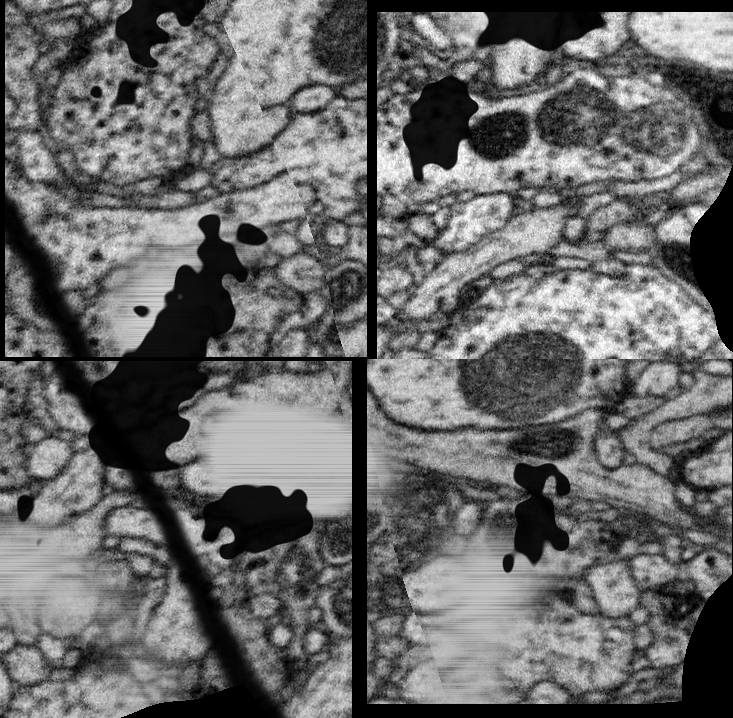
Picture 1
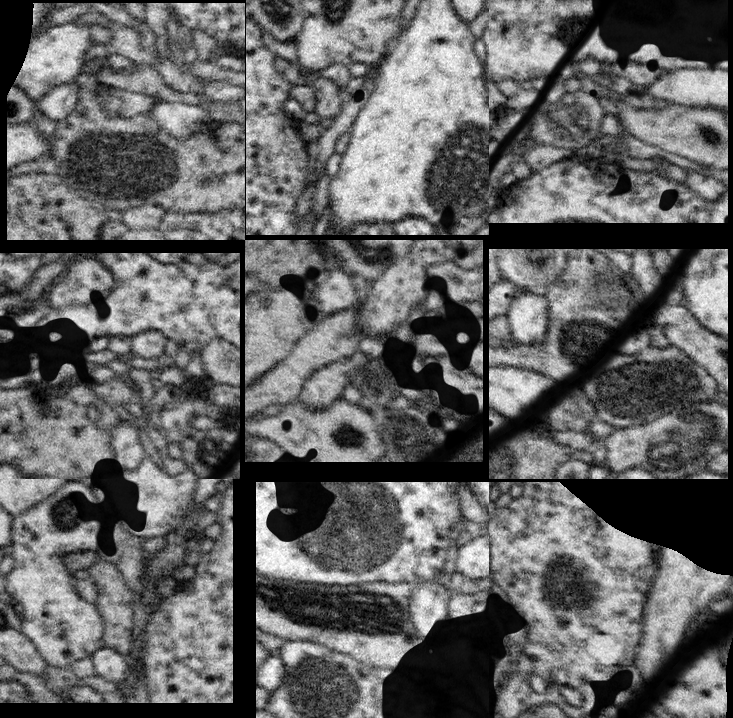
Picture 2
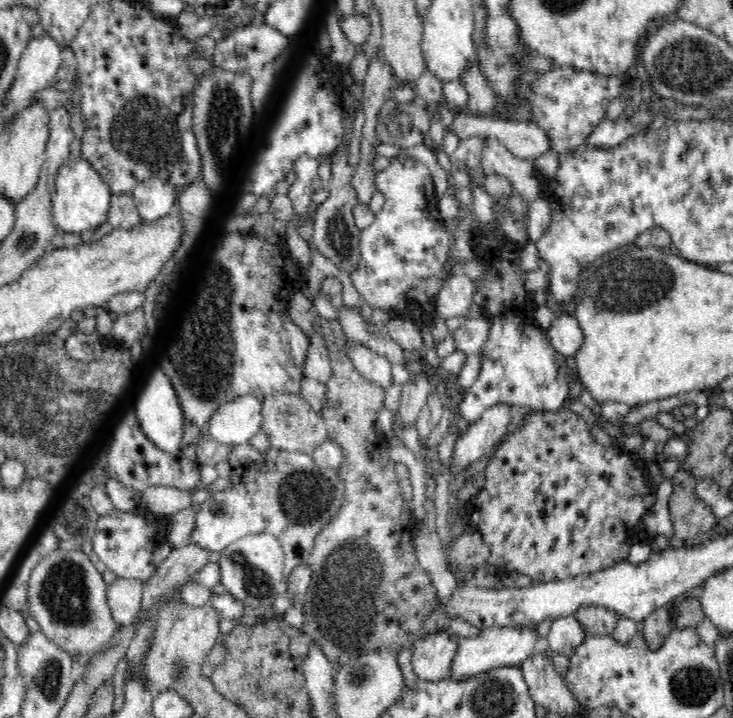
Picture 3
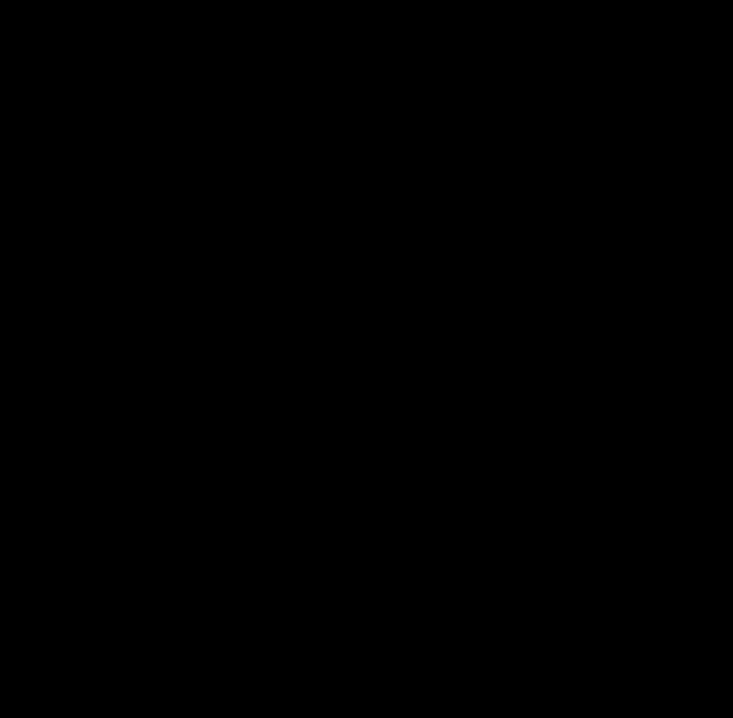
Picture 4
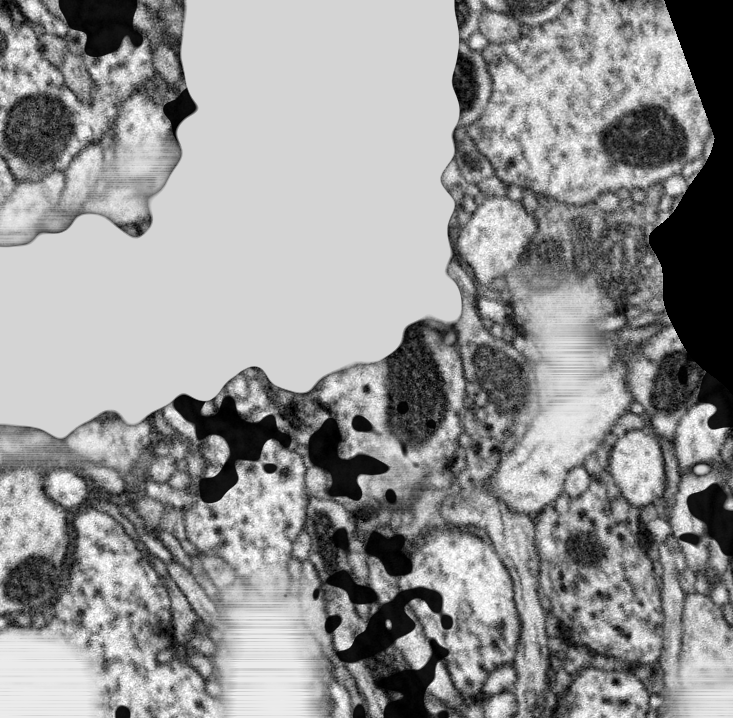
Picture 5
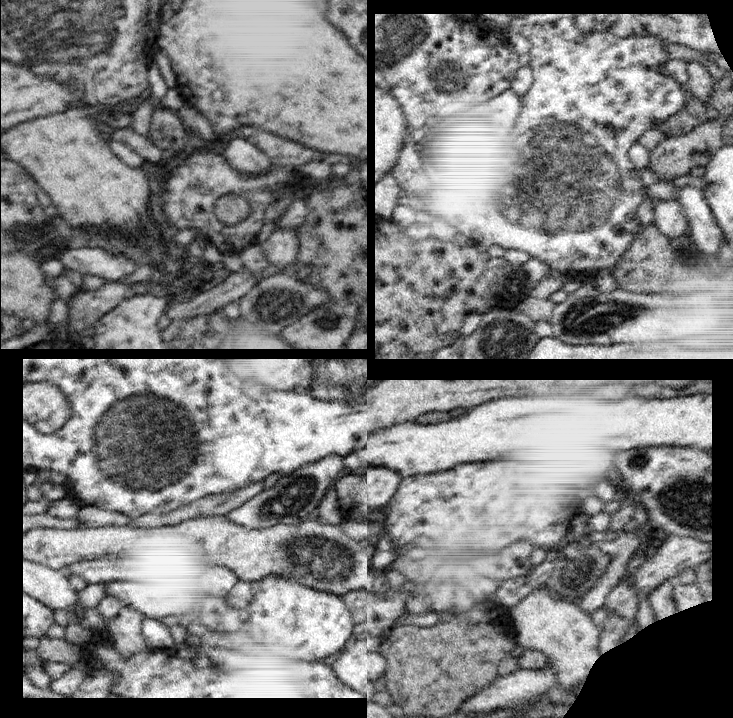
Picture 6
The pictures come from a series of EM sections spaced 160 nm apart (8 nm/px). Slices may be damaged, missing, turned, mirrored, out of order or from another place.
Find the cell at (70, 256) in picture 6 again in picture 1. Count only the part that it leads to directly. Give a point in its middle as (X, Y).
(470, 222)

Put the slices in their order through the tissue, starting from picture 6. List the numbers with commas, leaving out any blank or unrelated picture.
6, 1, 2, 3, 5

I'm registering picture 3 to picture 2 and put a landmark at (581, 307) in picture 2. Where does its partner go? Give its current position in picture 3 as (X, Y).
(238, 368)

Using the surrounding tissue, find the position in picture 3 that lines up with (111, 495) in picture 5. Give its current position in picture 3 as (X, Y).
(548, 327)

